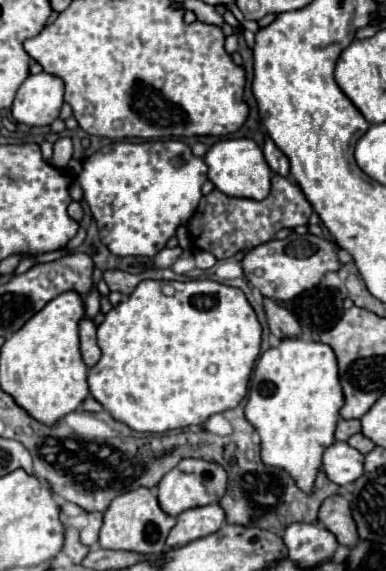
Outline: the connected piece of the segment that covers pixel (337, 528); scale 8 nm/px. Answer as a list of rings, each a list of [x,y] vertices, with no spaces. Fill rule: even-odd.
[[[330,496],[322,502],[318,510],[318,522],[324,524],[338,540],[338,544],[346,548],[354,548],[358,544],[356,524],[350,514],[350,504],[342,496]]]

